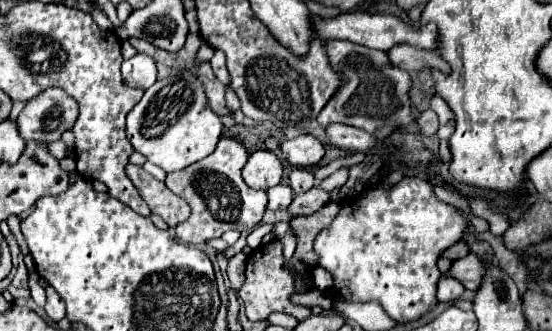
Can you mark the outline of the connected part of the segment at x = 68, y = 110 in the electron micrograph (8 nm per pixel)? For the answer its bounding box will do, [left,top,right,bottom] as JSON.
[18,90,78,142]

